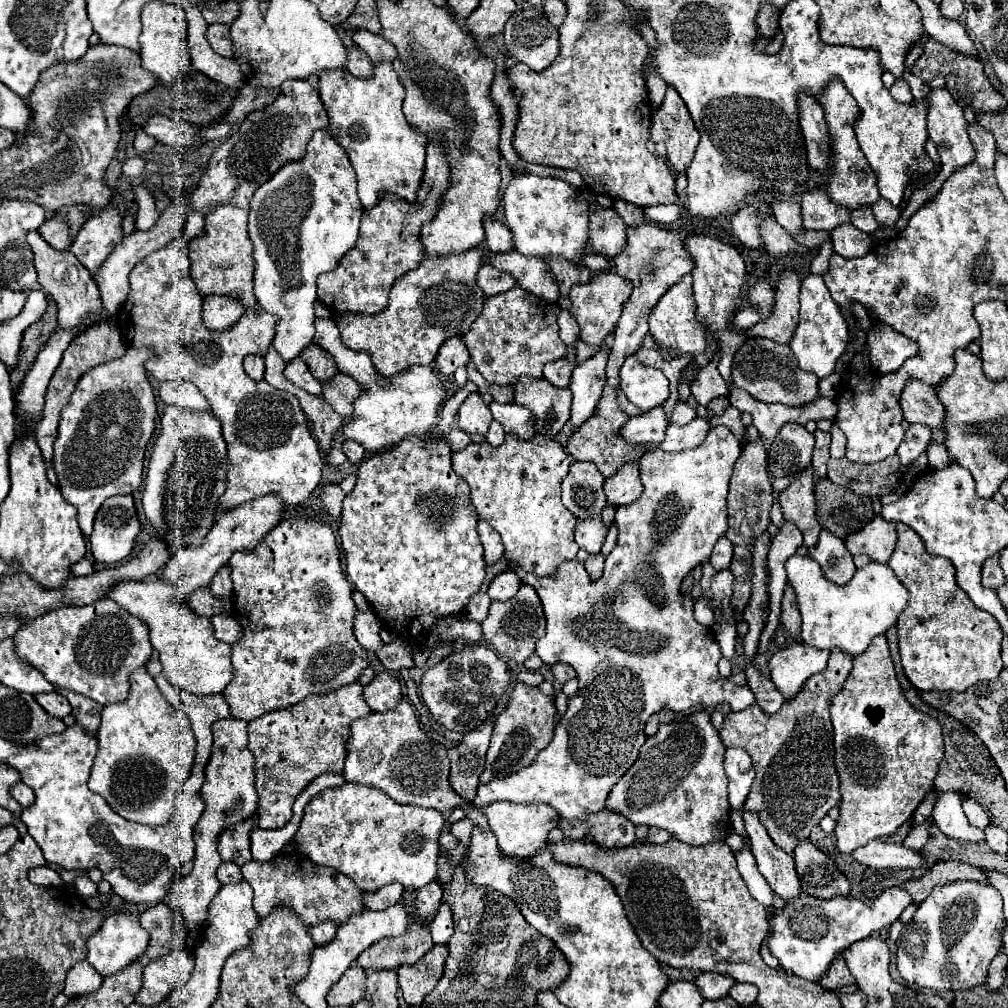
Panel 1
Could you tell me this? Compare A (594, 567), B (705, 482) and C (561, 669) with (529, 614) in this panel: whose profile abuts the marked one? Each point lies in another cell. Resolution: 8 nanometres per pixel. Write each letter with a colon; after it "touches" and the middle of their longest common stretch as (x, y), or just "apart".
A: apart
B: touches (542, 607)
C: apart

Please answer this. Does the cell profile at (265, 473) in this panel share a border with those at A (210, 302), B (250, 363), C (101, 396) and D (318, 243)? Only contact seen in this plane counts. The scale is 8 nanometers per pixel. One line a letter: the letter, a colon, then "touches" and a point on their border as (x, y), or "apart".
A: touches (210, 328)
B: touches (244, 368)
C: touches (148, 356)
D: touches (275, 325)

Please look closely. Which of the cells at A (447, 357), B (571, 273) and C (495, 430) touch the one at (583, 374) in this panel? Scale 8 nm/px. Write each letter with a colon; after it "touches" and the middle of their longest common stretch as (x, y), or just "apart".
A: apart
B: apart
C: apart

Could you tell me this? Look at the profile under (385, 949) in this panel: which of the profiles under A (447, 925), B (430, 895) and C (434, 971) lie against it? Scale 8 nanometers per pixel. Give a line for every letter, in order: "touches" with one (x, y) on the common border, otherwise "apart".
A: touches (430, 934)
B: touches (422, 920)
C: touches (417, 961)

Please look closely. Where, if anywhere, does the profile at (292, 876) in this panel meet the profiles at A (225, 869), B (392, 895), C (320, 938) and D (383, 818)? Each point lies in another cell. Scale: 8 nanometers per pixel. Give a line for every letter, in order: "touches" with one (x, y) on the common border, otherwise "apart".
A: touches (241, 872)
B: touches (362, 900)
C: touches (325, 920)
D: touches (331, 868)

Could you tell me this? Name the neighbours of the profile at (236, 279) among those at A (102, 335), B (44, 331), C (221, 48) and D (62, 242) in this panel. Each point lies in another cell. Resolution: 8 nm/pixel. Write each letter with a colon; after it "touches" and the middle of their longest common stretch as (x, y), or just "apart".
A: apart
B: apart
C: apart
D: apart

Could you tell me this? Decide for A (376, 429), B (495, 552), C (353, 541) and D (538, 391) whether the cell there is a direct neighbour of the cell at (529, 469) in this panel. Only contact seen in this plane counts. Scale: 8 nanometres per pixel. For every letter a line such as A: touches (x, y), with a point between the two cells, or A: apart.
A: apart
B: touches (497, 532)
C: touches (465, 482)
D: touches (545, 434)

